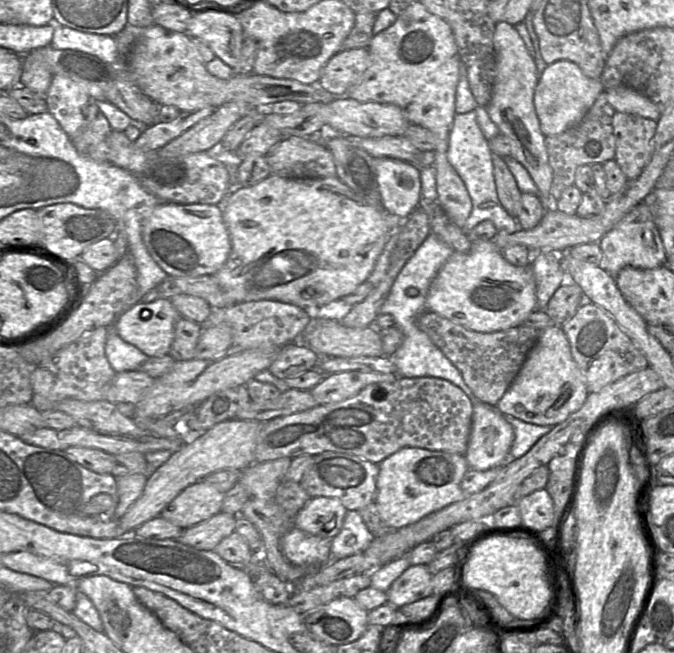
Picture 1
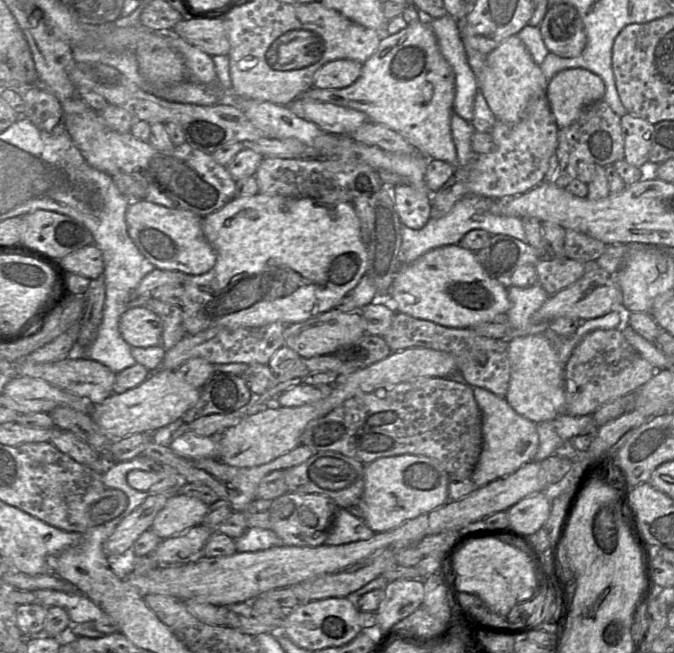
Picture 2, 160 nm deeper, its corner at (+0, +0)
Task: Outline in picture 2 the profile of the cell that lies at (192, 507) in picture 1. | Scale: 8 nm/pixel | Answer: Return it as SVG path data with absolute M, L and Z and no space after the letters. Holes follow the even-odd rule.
M176 493L157 513L150 529L161 539L182 534L203 522L209 506L198 498Z

